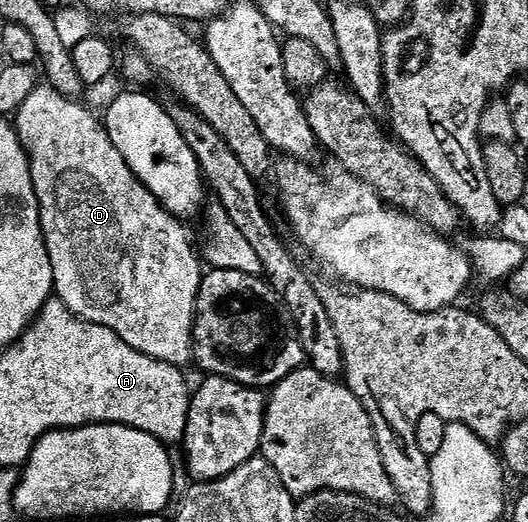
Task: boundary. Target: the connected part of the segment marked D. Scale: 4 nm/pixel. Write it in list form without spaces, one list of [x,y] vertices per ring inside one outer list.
[[[40,85],[31,93],[28,101],[24,101],[24,105],[20,105],[20,109],[16,113],[18,140],[22,142],[22,147],[30,158],[32,181],[40,205],[42,232],[48,249],[48,257],[52,261],[54,295],[61,299],[64,306],[79,319],[112,329],[123,341],[132,345],[132,349],[144,353],[156,361],[171,363],[173,367],[181,369],[185,368],[185,363],[194,359],[194,314],[204,267],[198,264],[198,255],[194,252],[193,245],[186,240],[185,233],[177,227],[179,224],[176,222],[175,216],[162,208],[157,197],[141,183],[136,177],[136,173],[132,173],[132,169],[124,161],[120,149],[116,149],[116,145],[112,145],[112,137],[106,131],[105,122],[99,116],[97,119],[84,104],[78,102],[82,101],[57,91],[55,87]]]

